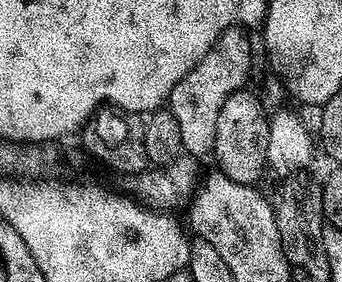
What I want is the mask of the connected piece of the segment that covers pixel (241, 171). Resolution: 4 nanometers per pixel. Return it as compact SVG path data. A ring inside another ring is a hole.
M241 89L226 97L226 105L222 105L222 113L218 113L218 133L214 133L214 160L215 166L226 177L230 177L230 181L256 185L259 184L264 166L270 163L270 115L263 98L257 92L255 95L248 90Z

